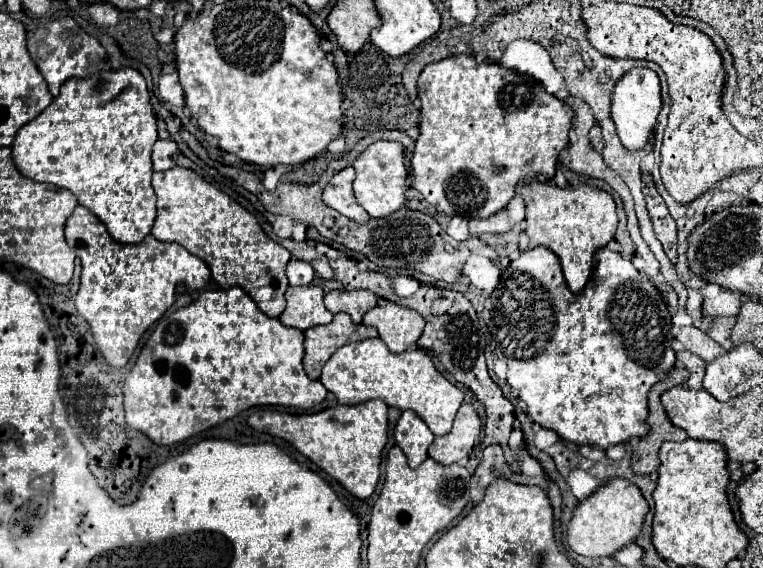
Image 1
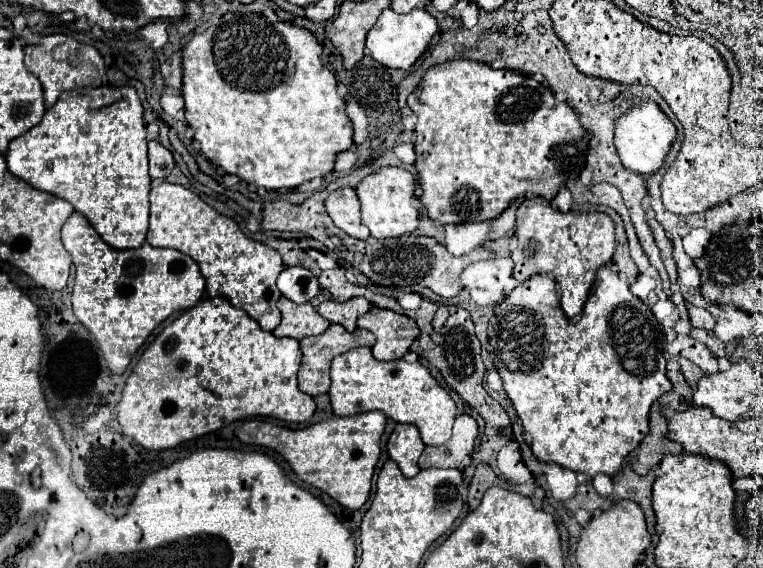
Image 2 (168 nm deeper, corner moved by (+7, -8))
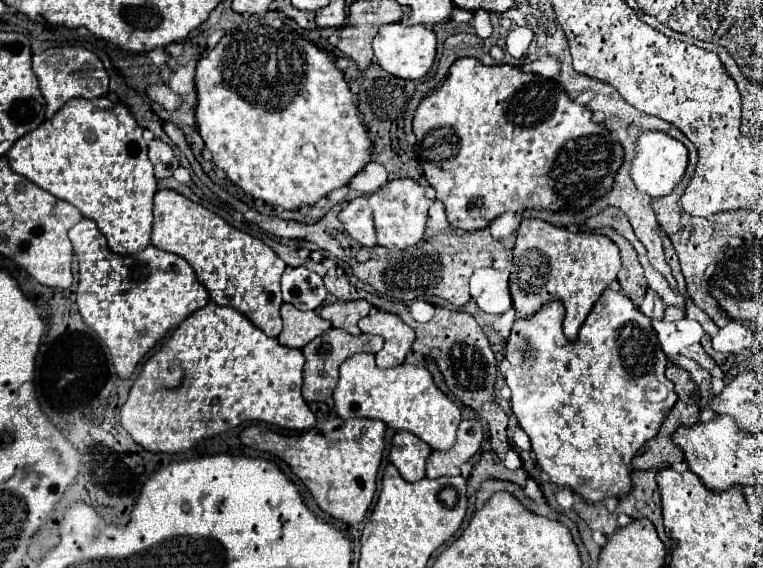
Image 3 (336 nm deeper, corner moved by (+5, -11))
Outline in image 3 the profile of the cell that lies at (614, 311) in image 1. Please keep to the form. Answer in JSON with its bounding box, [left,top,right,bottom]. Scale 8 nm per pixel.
[505,289,677,503]

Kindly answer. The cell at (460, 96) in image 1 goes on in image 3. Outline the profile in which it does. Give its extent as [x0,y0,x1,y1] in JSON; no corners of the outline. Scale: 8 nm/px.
[413,57,623,231]

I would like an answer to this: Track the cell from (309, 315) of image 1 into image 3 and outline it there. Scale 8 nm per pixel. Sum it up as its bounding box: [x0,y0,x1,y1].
[277,303,331,349]

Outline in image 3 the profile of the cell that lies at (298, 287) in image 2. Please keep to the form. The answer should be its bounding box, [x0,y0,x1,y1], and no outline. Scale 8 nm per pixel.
[281,267,327,311]

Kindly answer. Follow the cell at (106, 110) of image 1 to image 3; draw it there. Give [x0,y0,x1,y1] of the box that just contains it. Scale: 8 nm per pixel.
[7,97,157,255]

